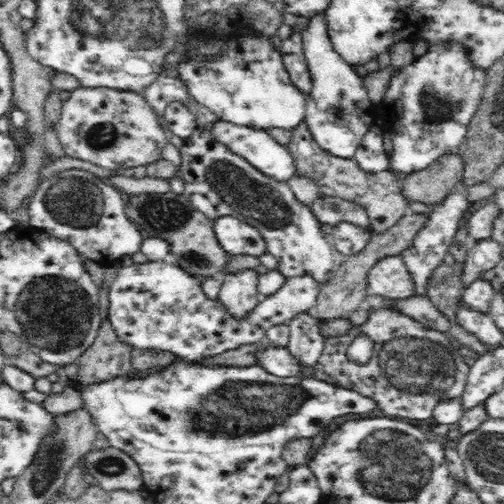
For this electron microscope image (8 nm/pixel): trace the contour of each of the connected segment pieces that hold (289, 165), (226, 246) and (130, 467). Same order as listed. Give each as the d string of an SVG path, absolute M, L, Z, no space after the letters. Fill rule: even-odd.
M226 122L215 129L217 138L235 153L244 156L262 172L288 181L297 172L292 154L268 131L238 127Z
M224 216L213 223L213 230L220 245L229 256L266 256L268 241L258 229L242 220Z
M112 447L108 450L92 451L86 455L83 462L86 464L86 470L91 478L100 481L100 485L108 490L142 490L144 487L142 467L134 458L120 449Z

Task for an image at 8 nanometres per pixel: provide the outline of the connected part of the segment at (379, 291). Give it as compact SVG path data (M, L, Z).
M399 255L381 259L368 270L365 276L365 289L370 295L386 298L408 298L411 294L409 274Z

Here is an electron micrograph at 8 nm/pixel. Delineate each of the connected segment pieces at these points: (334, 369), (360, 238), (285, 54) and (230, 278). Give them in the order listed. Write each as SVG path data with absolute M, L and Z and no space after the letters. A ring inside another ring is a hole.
M391 310L369 313L367 322L359 328L352 328L346 336L327 337L322 354L316 361L315 370L310 375L312 378L348 390L360 391L363 395L371 395L380 402L382 416L402 418L413 423L423 423L433 418L436 405L444 399L462 397L468 388L469 366L457 352L457 343L452 342L452 337L448 338L448 334L436 332L436 330L425 329L422 324ZM360 336L366 336L373 346L370 360L364 362L365 367L348 356L350 346Z
M340 222L332 228L329 236L331 245L342 254L358 255L369 244L372 233L368 228L362 228L350 222Z
M294 29L294 33L285 41L281 41L279 47L286 70L291 75L293 82L307 96L313 92L314 82L308 67L308 59L304 53L304 43L300 30Z
M244 269L237 273L223 274L224 286L218 298L235 315L243 315L252 310L260 301L258 290L260 272L258 270Z

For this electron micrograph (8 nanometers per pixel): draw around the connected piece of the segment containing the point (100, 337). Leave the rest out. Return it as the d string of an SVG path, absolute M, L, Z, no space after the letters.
M102 323L92 346L79 359L78 384L131 374L131 356L131 349L117 339L112 325Z

